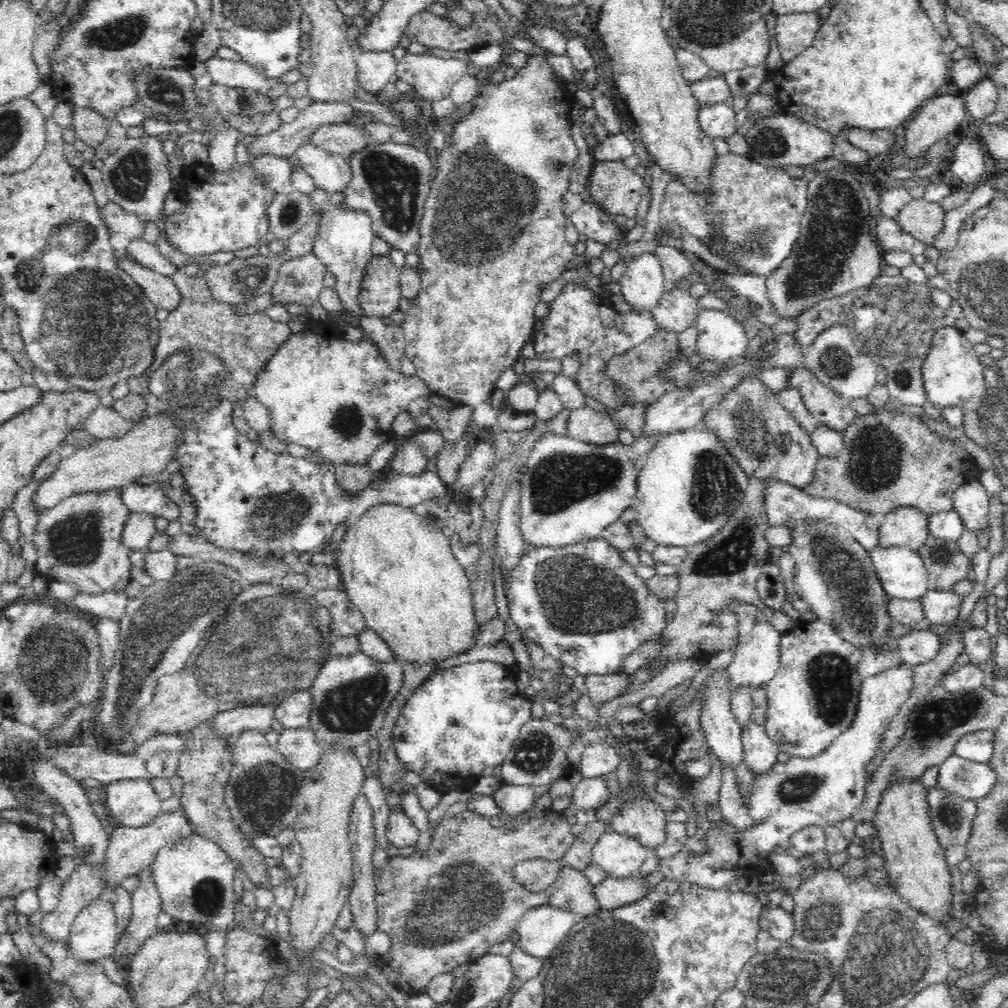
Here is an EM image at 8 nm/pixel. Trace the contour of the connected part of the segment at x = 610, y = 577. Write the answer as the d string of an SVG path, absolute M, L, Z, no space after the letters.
M603 538L592 539L579 542L571 546L565 546L561 549L526 549L526 554L522 558L520 566L516 570L516 580L512 584L512 590L508 592L508 602L510 604L510 614L514 622L518 624L526 641L537 643L548 655L558 660L562 666L571 666L580 676L605 675L616 673L619 670L622 660L630 653L641 648L646 642L655 640L667 625L664 621L666 606L660 604L655 596L652 596L647 589L647 584L641 577L636 575L634 567L628 566L615 546L606 542Z

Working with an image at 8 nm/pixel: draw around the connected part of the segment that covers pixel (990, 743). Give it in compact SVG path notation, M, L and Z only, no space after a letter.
M986 728L965 734L956 744L956 753L974 762L990 761L996 750L996 731Z

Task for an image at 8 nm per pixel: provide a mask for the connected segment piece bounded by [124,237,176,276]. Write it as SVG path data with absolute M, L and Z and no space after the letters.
M142 237L134 239L126 247L125 259L144 268L172 276L176 270L172 260L164 256L154 243L146 242Z

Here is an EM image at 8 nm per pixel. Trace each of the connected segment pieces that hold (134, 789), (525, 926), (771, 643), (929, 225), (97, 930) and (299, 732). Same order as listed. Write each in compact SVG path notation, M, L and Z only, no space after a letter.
M135 778L112 782L107 785L107 802L113 814L118 817L119 826L141 827L152 822L162 812L162 799L149 778Z
M555 907L530 910L522 918L517 946L534 958L546 960L562 944L577 921L570 912Z
M730 597L725 602L725 609L736 617L736 629L739 632L737 646L732 650L734 658L729 666L718 674L718 677L722 677L722 685L725 685L731 699L736 696L738 690L748 689L753 692L765 687L775 677L781 661L779 640L782 634L774 630L771 622L756 605L744 599Z
M915 198L910 204L903 206L898 214L895 214L895 222L898 223L902 230L917 238L920 242L927 245L934 245L934 240L944 228L945 210L940 203L927 201L925 198Z
M98 898L76 918L67 949L71 959L86 966L114 957L119 942L115 910Z
M285 728L279 734L277 750L298 770L312 770L318 766L325 750L316 738L316 733L308 728Z

